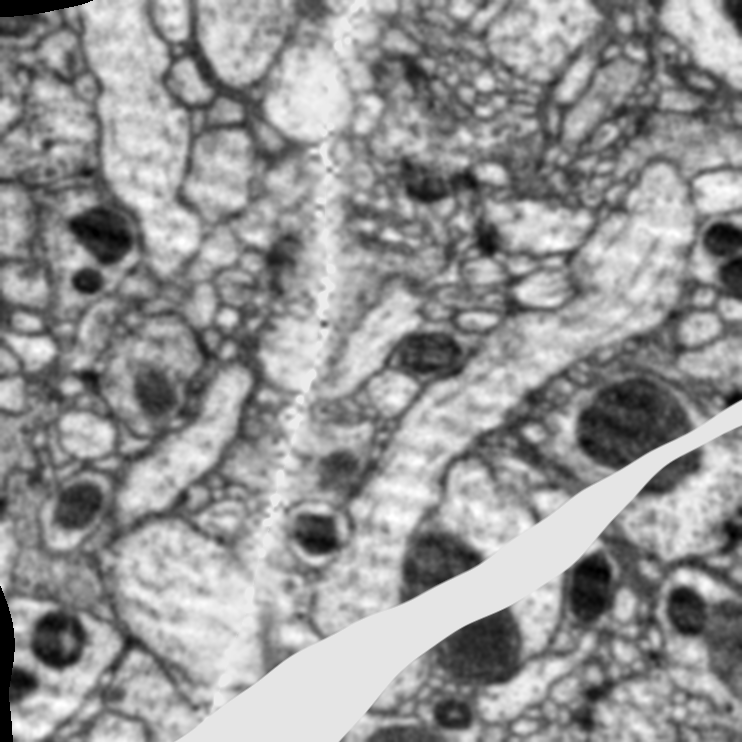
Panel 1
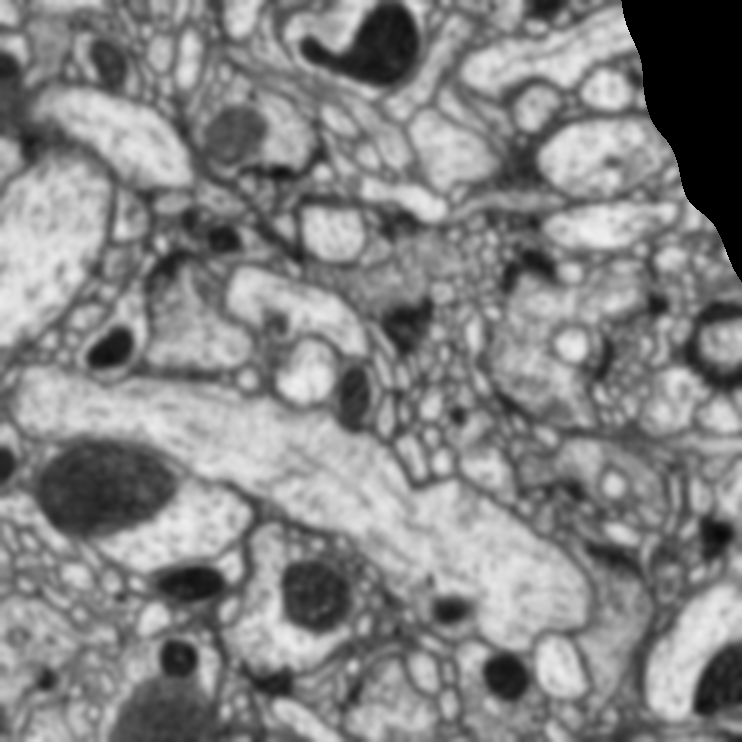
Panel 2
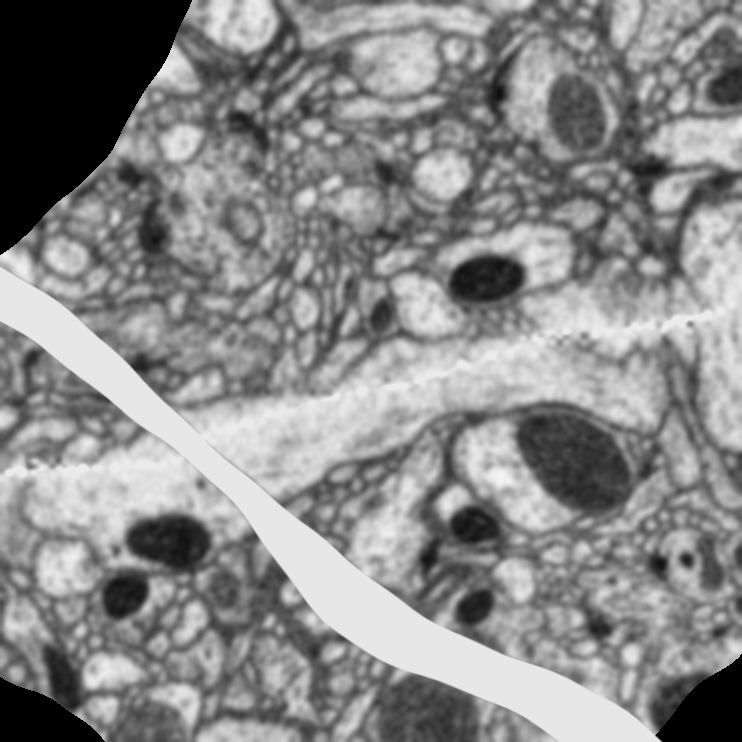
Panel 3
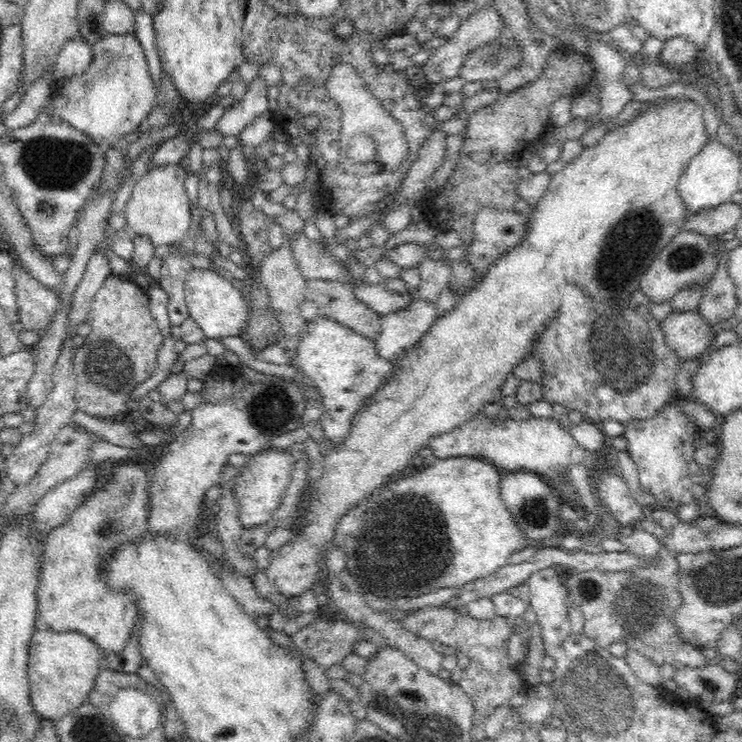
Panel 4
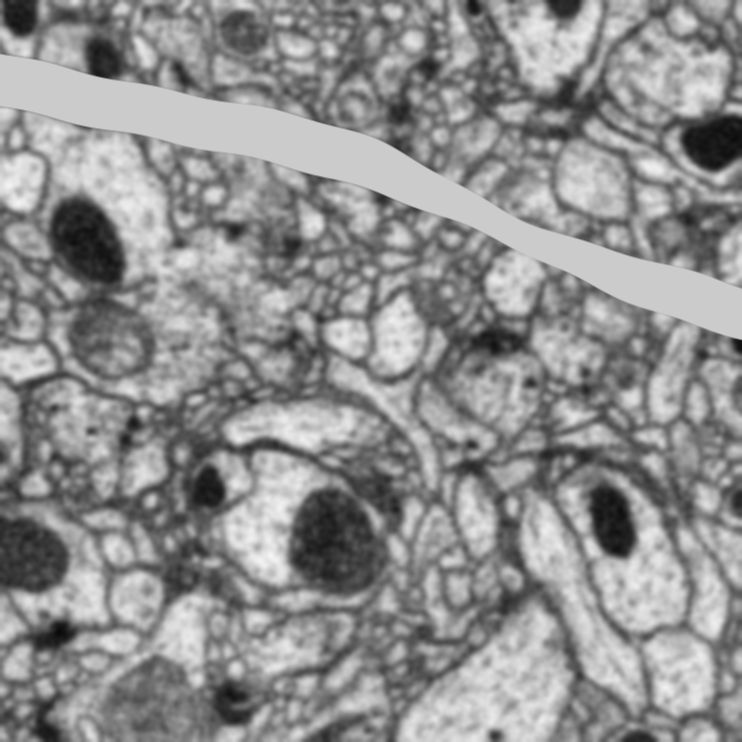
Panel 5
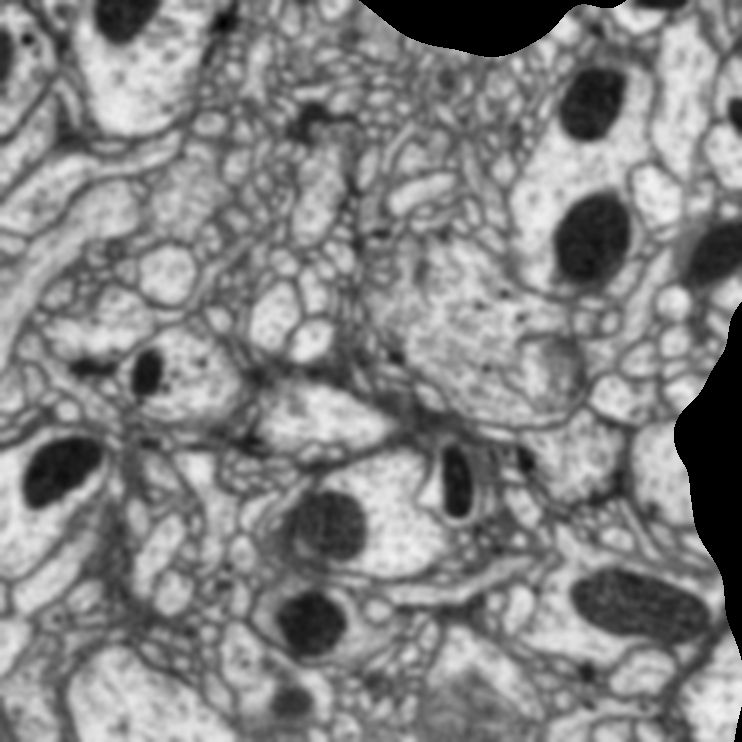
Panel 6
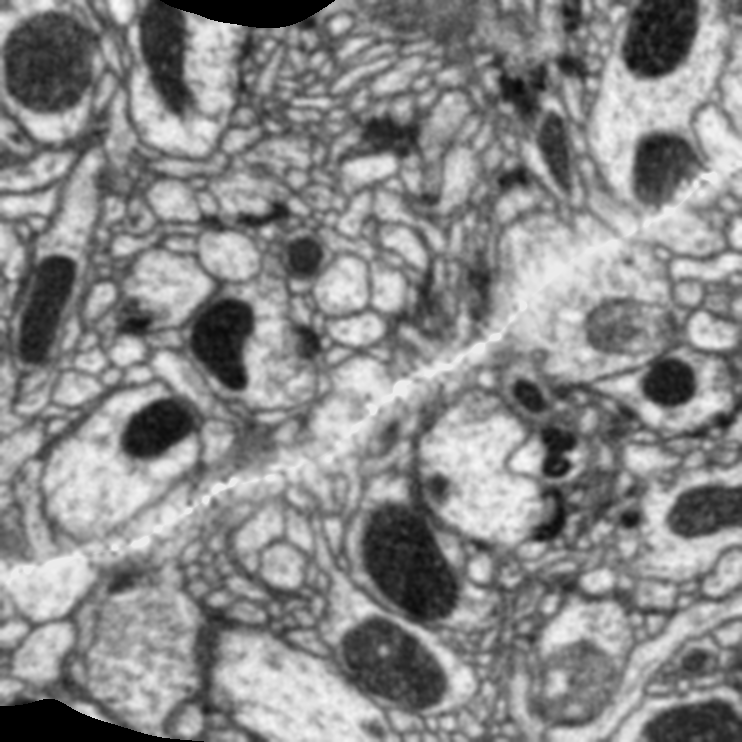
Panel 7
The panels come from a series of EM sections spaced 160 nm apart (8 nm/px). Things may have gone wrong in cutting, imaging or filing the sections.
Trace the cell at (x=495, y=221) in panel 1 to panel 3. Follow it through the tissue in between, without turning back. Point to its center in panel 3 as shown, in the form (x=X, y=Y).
(x=204, y=387)

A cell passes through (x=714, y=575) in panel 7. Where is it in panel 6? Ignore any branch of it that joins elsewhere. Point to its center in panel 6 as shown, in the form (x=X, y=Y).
(x=646, y=676)

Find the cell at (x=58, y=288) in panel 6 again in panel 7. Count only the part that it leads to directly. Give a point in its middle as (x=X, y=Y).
(x=103, y=294)

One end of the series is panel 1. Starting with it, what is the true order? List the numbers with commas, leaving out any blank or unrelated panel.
1, 2, 3, 4, 5, 6, 7

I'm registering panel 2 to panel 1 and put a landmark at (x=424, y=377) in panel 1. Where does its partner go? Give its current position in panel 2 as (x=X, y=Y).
(x=321, y=416)

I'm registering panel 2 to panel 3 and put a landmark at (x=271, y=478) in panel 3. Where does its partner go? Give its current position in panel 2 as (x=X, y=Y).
(x=407, y=544)

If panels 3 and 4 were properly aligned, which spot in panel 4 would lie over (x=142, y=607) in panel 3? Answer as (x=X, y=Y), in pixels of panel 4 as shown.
(x=685, y=287)

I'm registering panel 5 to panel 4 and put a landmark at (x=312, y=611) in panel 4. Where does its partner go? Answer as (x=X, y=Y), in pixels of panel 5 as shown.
(x=422, y=628)

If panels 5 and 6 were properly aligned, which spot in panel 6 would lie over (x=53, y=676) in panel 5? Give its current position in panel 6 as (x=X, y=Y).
(x=591, y=724)

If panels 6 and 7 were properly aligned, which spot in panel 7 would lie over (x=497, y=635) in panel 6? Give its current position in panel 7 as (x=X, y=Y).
(x=602, y=586)

